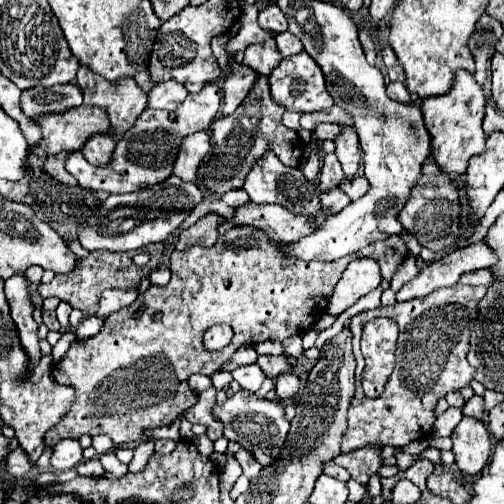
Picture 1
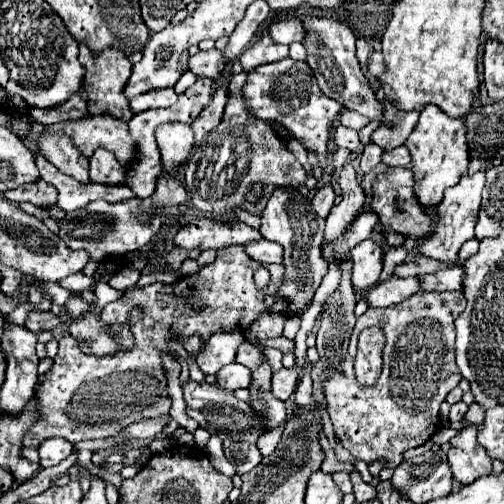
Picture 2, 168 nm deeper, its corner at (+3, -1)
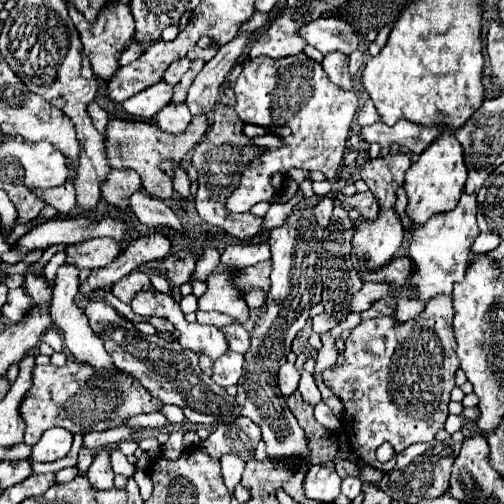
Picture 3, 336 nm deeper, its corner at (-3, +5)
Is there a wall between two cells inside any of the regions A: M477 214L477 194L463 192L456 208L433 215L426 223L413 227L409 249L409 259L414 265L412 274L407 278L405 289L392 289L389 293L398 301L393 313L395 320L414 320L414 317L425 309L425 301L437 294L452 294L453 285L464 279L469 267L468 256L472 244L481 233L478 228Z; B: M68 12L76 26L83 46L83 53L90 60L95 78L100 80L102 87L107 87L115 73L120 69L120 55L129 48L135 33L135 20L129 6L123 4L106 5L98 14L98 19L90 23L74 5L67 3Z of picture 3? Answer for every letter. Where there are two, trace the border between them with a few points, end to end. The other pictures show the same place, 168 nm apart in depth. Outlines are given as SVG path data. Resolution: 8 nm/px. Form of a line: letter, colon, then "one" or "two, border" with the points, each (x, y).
A: one
B: one

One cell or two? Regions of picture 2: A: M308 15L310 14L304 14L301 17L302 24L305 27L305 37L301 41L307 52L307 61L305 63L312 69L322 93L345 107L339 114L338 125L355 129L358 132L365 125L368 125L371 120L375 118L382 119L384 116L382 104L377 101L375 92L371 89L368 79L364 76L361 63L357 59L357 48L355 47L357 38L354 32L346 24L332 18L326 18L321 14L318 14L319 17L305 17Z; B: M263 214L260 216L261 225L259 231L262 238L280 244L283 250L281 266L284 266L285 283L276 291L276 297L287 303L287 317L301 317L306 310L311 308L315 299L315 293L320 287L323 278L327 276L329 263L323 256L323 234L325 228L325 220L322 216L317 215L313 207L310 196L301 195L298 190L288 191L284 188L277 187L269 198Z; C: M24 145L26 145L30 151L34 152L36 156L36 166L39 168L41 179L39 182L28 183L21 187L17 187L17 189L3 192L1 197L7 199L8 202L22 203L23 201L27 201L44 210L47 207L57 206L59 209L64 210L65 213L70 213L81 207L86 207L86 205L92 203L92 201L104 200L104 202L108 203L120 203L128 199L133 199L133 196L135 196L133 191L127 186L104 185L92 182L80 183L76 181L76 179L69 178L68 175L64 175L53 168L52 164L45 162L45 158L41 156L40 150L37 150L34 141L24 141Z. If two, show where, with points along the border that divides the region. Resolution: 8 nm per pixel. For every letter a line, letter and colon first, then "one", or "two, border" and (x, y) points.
A: two, border (345, 109), (356, 110), (370, 120)
B: one
C: two, border (41, 178), (55, 188), (57, 194), (56, 205)

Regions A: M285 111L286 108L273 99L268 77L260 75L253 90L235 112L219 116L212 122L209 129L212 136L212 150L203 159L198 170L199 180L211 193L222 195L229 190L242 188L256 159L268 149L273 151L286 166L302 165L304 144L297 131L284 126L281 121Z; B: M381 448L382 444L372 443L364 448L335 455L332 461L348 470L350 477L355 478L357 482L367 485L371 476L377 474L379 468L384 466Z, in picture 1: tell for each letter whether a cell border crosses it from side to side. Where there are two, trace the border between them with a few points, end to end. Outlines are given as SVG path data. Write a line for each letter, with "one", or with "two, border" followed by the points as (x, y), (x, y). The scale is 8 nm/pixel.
A: one
B: one

